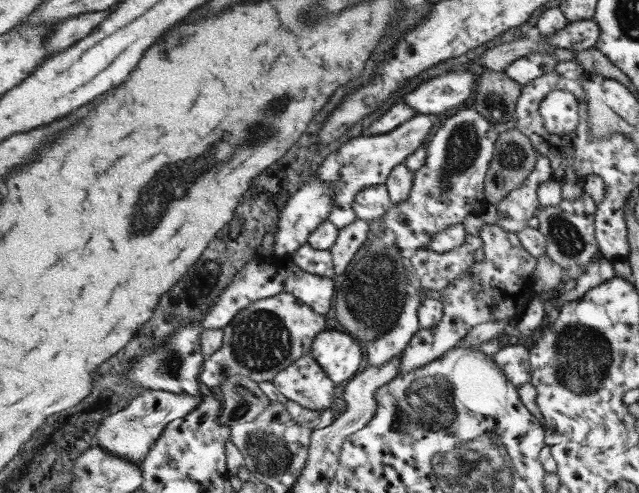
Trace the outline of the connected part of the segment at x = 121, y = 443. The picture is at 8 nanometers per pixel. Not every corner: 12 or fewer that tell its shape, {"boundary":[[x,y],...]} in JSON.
{"boundary":[[146,388],[101,420],[92,443],[141,465],[202,393]]}

